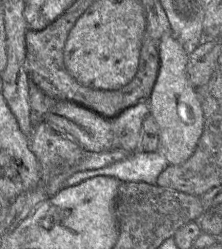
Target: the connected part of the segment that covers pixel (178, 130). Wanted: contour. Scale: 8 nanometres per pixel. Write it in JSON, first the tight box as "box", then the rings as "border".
{"box":[148,33,204,164],"border":[[[171,33],[164,34],[157,43],[159,70],[152,92],[148,99],[150,114],[159,128],[157,152],[162,154],[168,164],[185,162],[195,151],[203,132],[204,116],[196,88],[189,82],[186,67],[188,48]]]}

